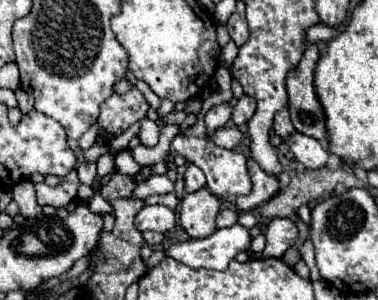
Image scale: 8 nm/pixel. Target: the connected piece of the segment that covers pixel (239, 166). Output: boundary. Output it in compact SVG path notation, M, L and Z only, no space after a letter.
M175 136L169 148L167 158L175 158L175 156L183 156L189 164L195 164L197 168L203 170L203 174L207 176L207 188L221 196L221 198L233 198L233 196L247 196L253 190L251 178L247 174L247 166L245 166L245 156L235 152L235 150L225 150L219 148L217 144L213 144L211 138L195 138L195 136Z

